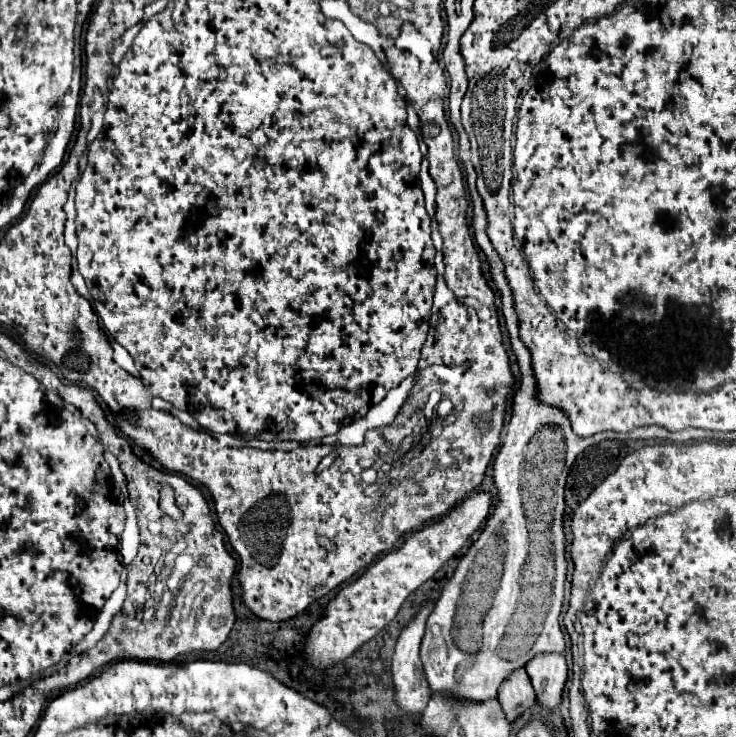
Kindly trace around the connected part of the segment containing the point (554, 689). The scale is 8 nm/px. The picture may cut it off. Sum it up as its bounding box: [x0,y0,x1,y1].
[525,654,567,710]

